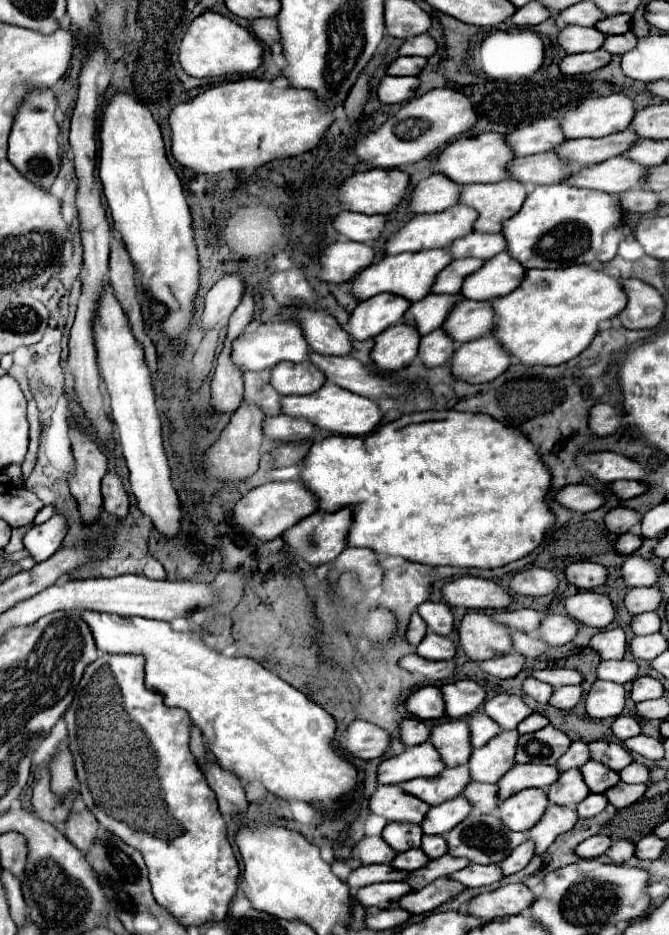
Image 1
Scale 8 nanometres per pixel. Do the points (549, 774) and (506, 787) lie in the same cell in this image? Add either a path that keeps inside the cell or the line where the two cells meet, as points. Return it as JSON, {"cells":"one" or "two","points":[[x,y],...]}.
{"cells":"one","points":[[526,780]]}

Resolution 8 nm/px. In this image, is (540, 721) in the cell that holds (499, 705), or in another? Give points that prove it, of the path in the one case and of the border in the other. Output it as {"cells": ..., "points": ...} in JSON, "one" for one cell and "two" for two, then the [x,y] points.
{"cells":"two","points":[[517,730],[518,724],[520,724],[520,722],[522,722],[524,718],[527,718],[528,716],[530,716],[530,714],[533,713]]}

